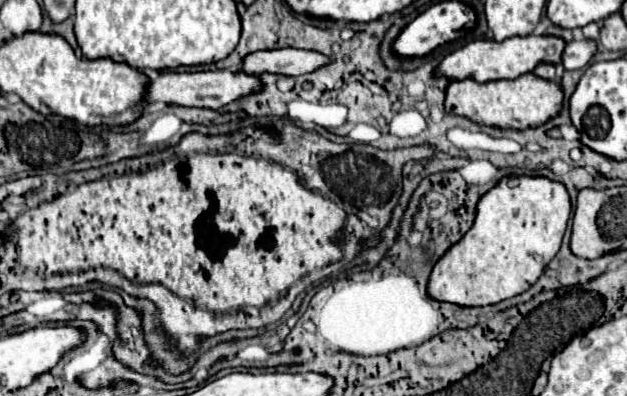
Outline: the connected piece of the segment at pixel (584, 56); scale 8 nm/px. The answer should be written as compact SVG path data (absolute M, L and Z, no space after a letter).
M579 39L579 41L567 43L563 51L563 67L565 69L585 67L591 61L591 57L597 53L597 49L599 45L595 39Z

